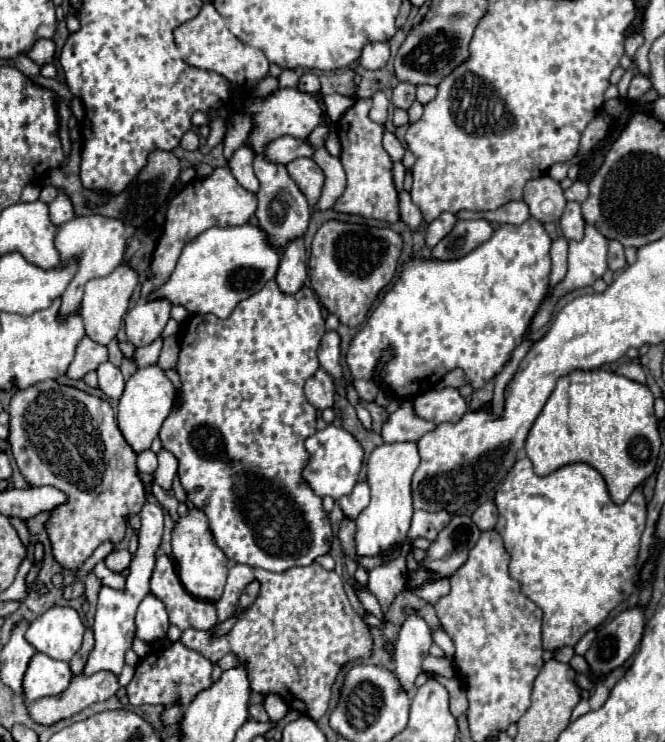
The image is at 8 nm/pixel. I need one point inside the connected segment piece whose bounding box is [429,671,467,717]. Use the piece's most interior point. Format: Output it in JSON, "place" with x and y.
{"place":[457,701]}

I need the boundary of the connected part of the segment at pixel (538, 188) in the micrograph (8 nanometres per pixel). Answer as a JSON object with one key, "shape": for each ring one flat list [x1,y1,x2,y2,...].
{"shape":[[549,175,527,181,523,201,529,205,531,215,535,219,539,219,541,223,559,221,559,217,567,205,567,201,563,197,563,189]]}

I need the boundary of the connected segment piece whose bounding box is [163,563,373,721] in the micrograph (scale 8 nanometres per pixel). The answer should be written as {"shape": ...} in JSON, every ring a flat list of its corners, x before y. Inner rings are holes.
{"shape":[[319,563,309,567,295,567,287,573,271,573,265,569,253,569,249,565,235,565,231,567,225,591,215,605,185,593,183,585,167,587,163,597,167,597,163,605,167,607,171,623,179,629,185,629,180,637,185,647,199,651,211,663,217,663,227,653,233,653,235,659,245,665,253,691,263,695,277,693,291,709,311,717,313,721,319,721,327,713,331,685,336,680,341,665,371,655,373,643,369,625,353,611,339,575,335,571,325,571],[253,579,261,585,257,599,249,609,239,613,237,627,231,627,227,635,215,637,213,629,209,627,235,615,239,593],[295,653,301,655,301,671,293,661]]}

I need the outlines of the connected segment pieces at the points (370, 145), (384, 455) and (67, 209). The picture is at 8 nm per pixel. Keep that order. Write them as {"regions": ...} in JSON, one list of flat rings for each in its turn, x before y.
{"regions":[[[357,99,351,109,337,121,337,135,341,141,341,163,347,173,347,189,335,201,333,209,339,213,361,215,365,219,377,219,385,223,399,221,399,199,393,185,393,161,381,145,383,127,367,117,367,105,371,99]],[[383,443,367,461,367,483,371,489,371,503,357,517,355,553,357,557,375,557,387,549,399,549,407,537,413,517,411,505,411,477,419,465,415,443]],[[59,191,59,195,55,197,55,201,49,205,49,213,51,213,51,221,53,221,57,227,63,225,63,223,67,223,67,221,71,221,71,219,75,217,71,199,69,199,63,191]]]}

